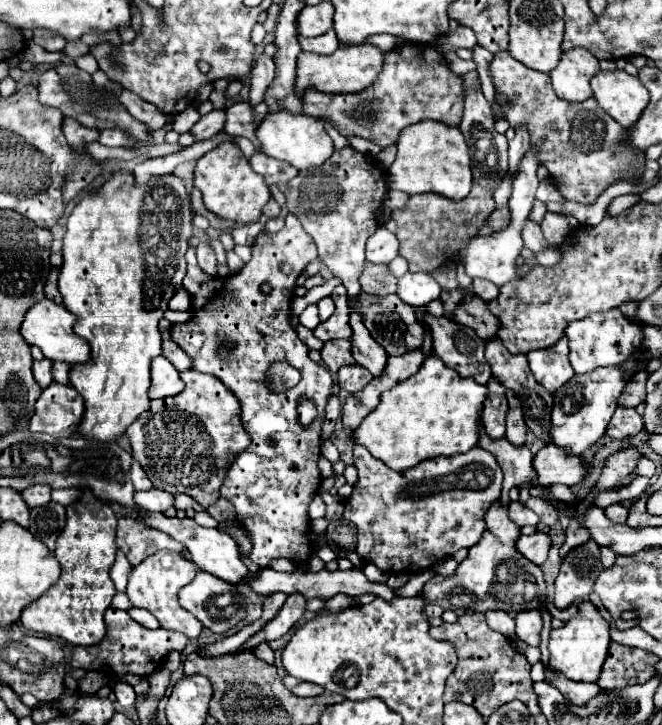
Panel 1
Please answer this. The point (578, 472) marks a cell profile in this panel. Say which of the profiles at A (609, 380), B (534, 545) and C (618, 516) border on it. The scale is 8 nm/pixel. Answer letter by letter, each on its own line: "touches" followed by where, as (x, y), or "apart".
A: touches (563, 450)
B: apart
C: apart

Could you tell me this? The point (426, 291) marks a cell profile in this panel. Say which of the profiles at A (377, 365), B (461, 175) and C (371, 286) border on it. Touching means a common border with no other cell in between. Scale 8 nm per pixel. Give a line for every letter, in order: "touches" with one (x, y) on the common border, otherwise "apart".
A: apart
B: apart
C: touches (396, 285)

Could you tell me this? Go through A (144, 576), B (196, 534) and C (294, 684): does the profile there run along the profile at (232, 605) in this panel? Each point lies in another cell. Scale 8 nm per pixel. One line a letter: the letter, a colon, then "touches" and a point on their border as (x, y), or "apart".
A: touches (186, 608)
B: touches (218, 577)
C: apart

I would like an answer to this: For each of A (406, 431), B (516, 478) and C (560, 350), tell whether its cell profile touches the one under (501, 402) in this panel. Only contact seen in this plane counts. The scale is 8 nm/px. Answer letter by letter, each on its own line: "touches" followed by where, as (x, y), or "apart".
A: touches (482, 406)
B: touches (490, 437)
C: apart

